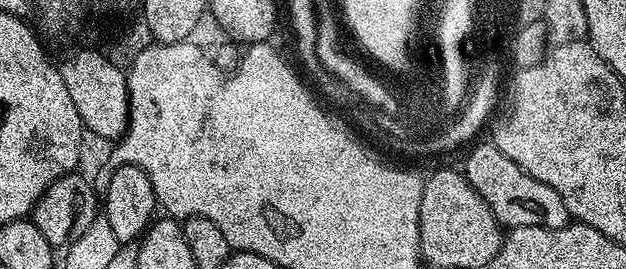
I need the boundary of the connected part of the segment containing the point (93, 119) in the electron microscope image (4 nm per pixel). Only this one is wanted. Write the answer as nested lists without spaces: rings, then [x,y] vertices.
[[[91,50],[83,51],[74,53],[69,60],[59,61],[62,82],[66,82],[66,90],[85,129],[115,142],[128,129],[128,78],[125,69],[119,68],[116,60],[101,58]]]

